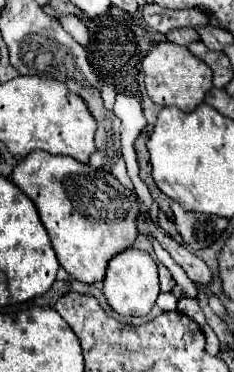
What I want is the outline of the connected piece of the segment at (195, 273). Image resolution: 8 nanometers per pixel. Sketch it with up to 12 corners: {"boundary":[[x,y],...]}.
{"boundary":[[143,220],[141,234],[155,232],[161,246],[187,272],[193,282],[209,284],[213,280],[209,266],[185,246],[165,236],[159,226]]}

